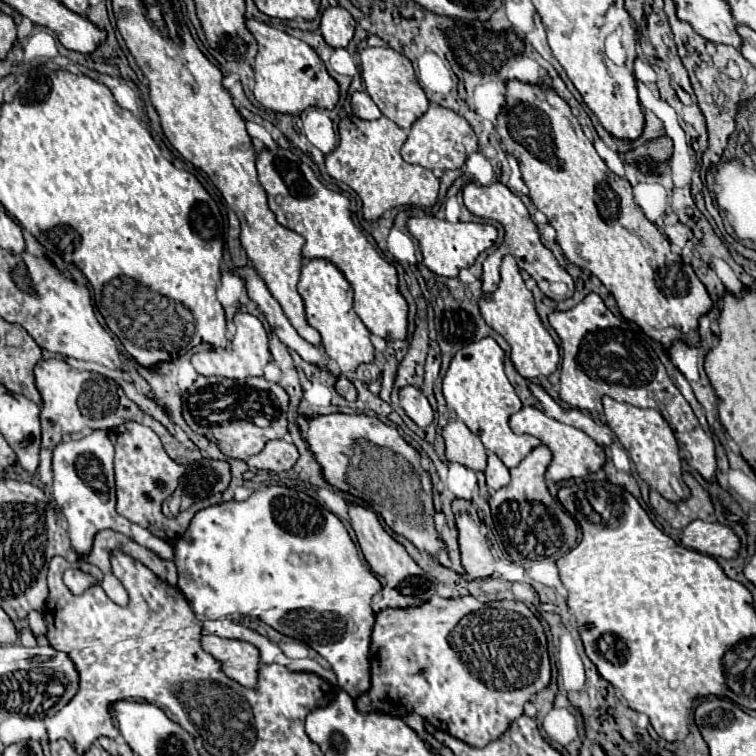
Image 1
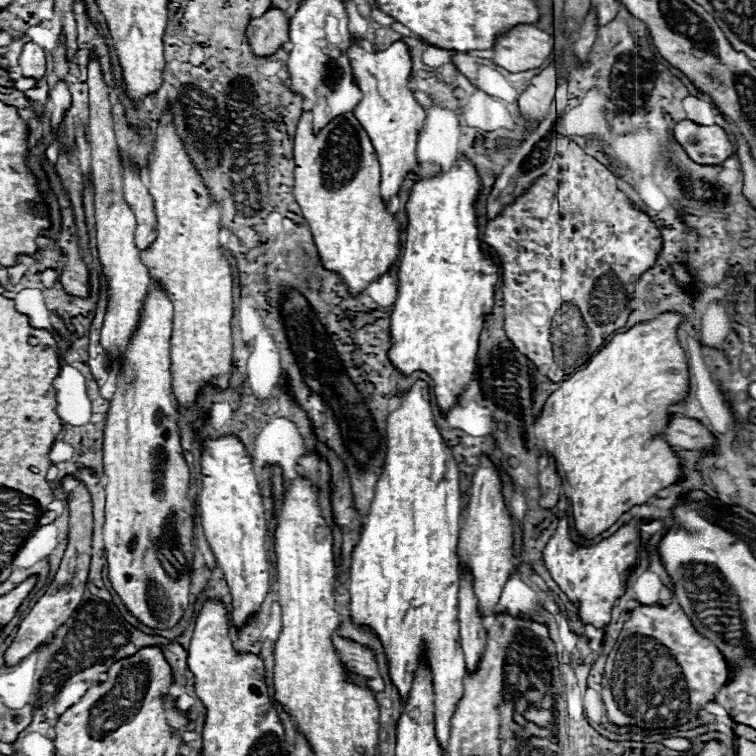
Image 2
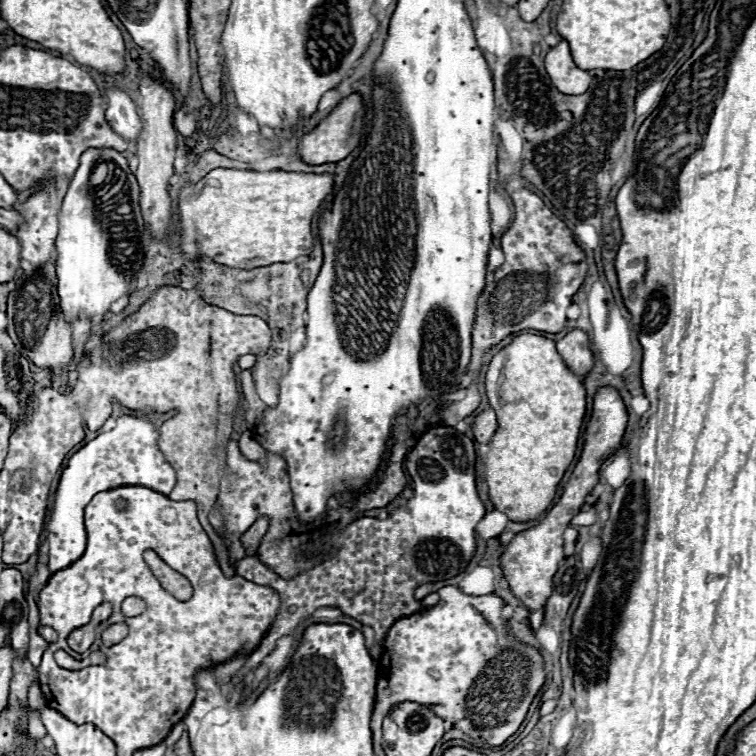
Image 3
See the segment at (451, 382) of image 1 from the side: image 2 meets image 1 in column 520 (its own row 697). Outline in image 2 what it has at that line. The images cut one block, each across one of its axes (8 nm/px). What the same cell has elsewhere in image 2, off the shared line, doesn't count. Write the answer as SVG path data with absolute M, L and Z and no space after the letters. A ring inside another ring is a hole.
M418 378L400 400L400 408L390 412L386 418L386 456L382 472L374 488L370 510L364 518L360 540L352 552L350 614L354 622L374 628L374 632L380 636L390 664L390 678L400 690L404 702L408 700L414 672L418 668L420 646L424 644L428 648L428 664L434 674L436 694L436 738L440 746L446 748L450 736L450 720L454 716L458 700L462 698L466 676L458 624L458 518L464 500L460 492L458 464L436 426L428 384Z

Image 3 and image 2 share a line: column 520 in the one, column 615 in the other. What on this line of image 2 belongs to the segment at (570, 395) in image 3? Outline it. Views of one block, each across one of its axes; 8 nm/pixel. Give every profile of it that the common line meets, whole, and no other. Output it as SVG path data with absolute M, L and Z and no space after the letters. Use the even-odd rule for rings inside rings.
M662 312L648 322L632 326L628 332L614 334L612 340L590 358L584 370L572 374L550 394L542 416L534 426L526 428L526 446L538 446L542 452L550 452L556 458L564 492L572 502L572 518L582 536L598 536L628 508L646 504L658 490L664 490L682 478L678 454L662 434L672 418L670 406L684 402L690 388L686 352L678 340L680 322L682 314Z

